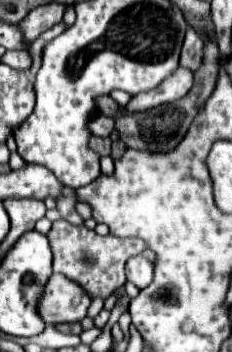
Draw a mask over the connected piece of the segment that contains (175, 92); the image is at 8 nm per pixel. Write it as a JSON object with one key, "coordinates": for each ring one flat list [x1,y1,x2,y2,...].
{"coordinates":[[178,67,168,79,164,79,164,83,160,83,160,87,146,91,142,95,134,95,130,99,130,103,126,105,126,111,128,113,148,111,150,107,178,101,180,97,184,97,190,91,190,87,192,87,192,71]]}

